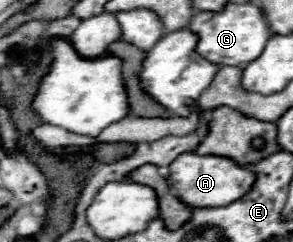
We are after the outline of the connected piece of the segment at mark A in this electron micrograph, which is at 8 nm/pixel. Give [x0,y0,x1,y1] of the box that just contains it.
[170,153,256,207]

